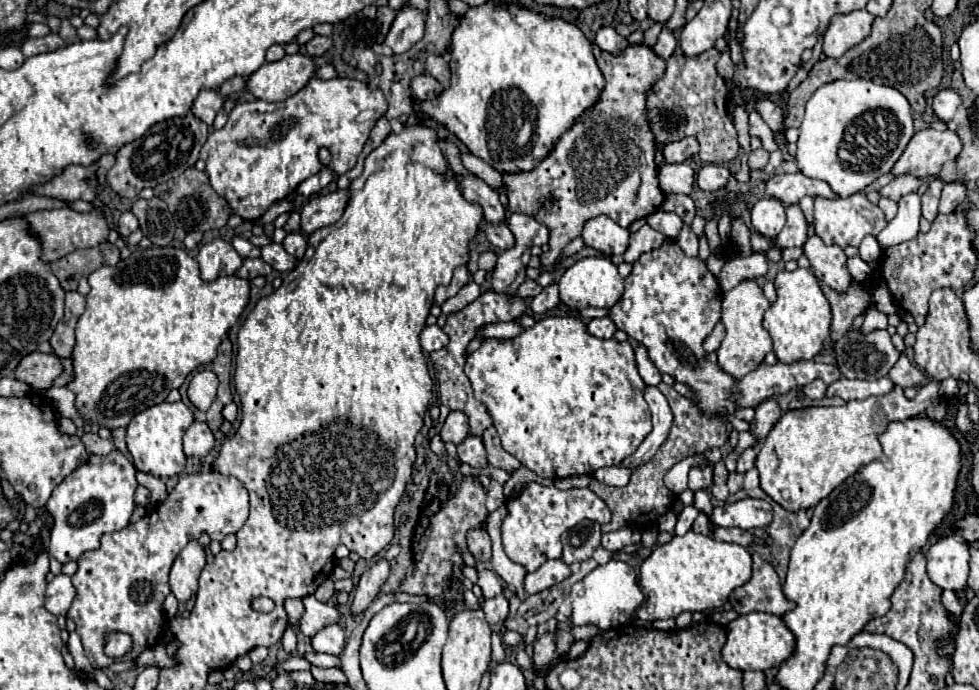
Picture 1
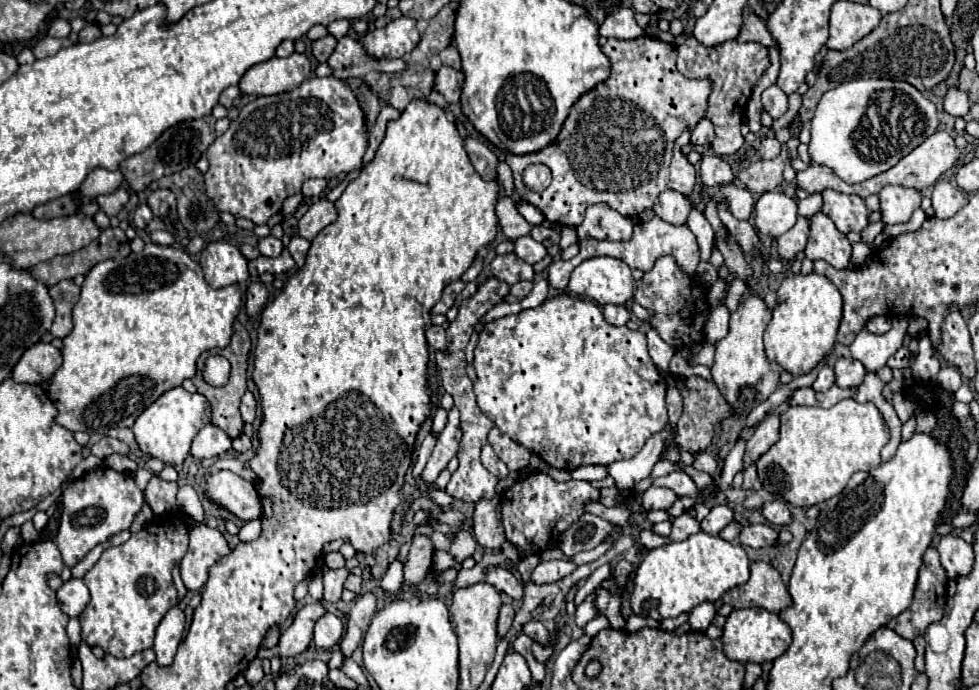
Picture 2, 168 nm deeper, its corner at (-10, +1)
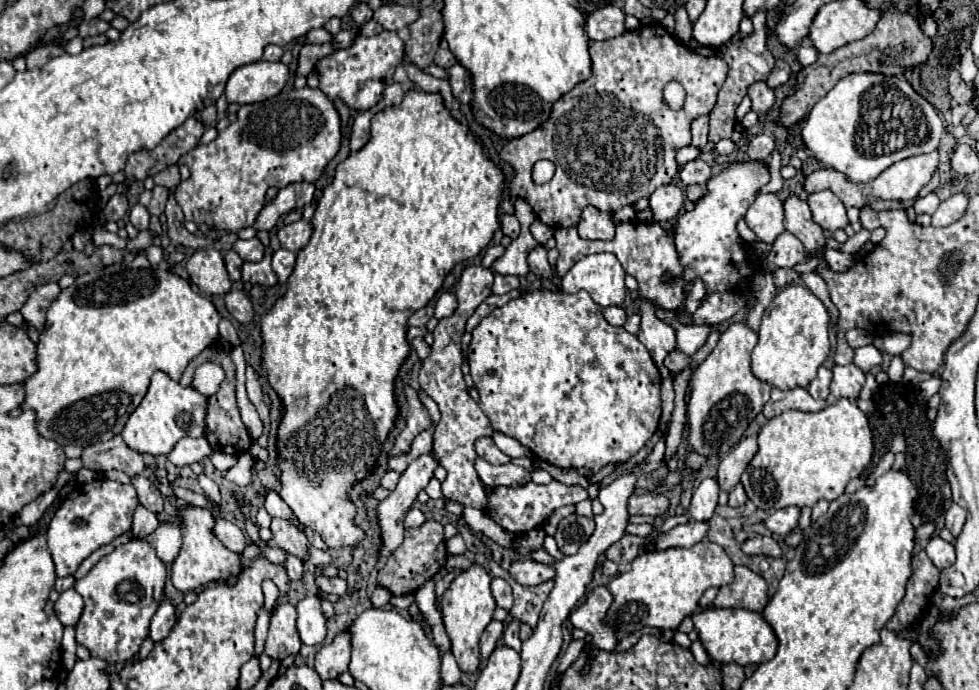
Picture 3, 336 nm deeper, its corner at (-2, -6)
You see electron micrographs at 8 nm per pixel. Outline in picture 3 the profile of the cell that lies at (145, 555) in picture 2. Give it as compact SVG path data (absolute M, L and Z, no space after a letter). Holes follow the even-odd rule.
M129 540L127 544L117 546L111 554L103 556L85 578L75 582L75 590L83 596L85 600L85 610L81 614L79 624L75 626L77 630L77 642L85 646L93 658L101 658L107 664L117 664L117 662L131 662L139 654L141 642L149 636L149 624L155 614L155 608L159 600L163 598L163 588L165 588L165 564L157 558L155 550L143 542L143 540Z

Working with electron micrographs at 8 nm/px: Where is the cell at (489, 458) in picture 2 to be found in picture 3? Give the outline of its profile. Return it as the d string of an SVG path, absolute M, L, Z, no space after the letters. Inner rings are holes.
M477 458L475 470L477 470L481 482L485 486L491 486L491 488L495 488L495 486L523 486L531 480L531 472L527 472L525 468L515 466L511 462L495 466L495 464L489 464L483 458Z

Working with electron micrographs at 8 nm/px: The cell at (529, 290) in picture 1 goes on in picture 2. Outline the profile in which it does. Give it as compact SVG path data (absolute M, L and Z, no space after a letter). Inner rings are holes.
M519 281L511 287L511 293L507 295L507 301L513 303L513 301L521 301L523 297L527 297L533 289L533 281Z

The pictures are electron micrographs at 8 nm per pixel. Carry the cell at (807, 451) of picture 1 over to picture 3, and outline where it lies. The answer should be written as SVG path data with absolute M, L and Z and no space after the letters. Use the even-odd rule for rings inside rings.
M849 398L819 412L789 410L771 418L757 436L759 450L745 468L741 484L749 500L765 510L775 512L785 506L813 506L817 500L835 500L843 494L849 480L859 478L871 462L873 438L867 416Z

